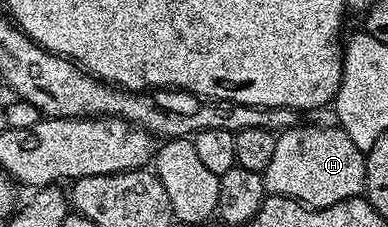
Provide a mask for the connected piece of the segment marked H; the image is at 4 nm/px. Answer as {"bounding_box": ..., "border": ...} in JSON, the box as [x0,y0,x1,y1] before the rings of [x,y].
{"bounding_box":[264,124,366,210],"border":[[[299,124],[278,134],[276,153],[272,156],[272,164],[264,171],[266,188],[270,194],[279,194],[316,210],[323,210],[332,204],[340,204],[349,198],[357,198],[366,188],[366,156],[360,148],[356,148],[349,136],[337,125],[305,126]]]}

